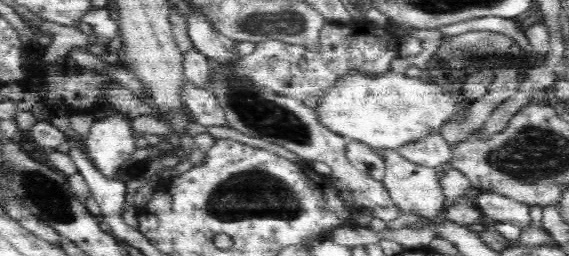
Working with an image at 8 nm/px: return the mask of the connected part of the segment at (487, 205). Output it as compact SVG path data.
M482 191L476 197L482 213L495 221L510 222L518 229L528 229L532 225L532 215L530 215L530 204L500 197L492 193Z

